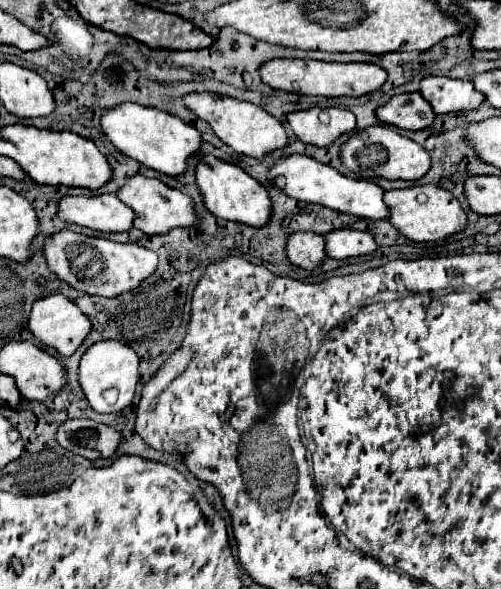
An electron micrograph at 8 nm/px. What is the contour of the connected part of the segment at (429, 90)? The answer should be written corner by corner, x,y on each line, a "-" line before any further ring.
427,76
421,80
421,94
431,102
435,114
471,112
485,102
485,94
475,90
471,80

